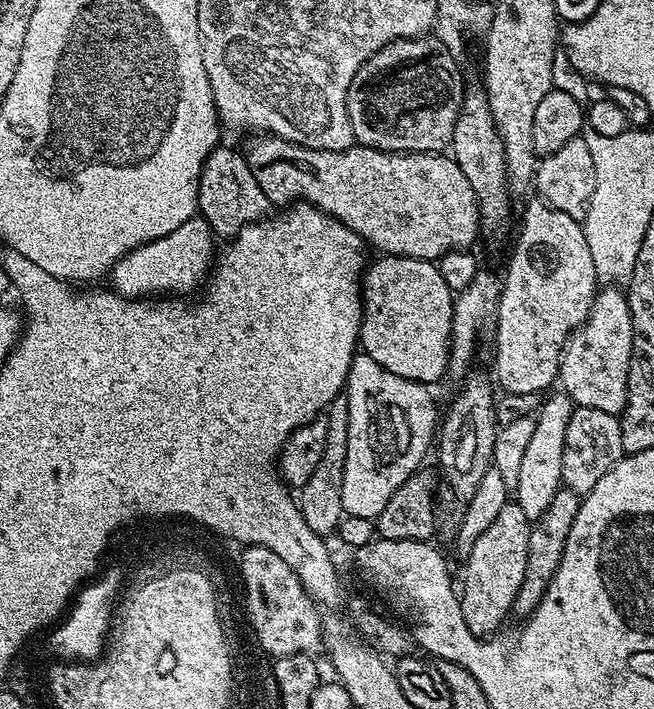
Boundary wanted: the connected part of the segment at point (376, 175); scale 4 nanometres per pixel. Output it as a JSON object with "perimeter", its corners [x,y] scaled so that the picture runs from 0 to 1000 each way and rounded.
{"perimeter":[[[420,189],[399,193],[381,206],[376,224],[411,289],[445,291],[469,283],[521,310],[581,358],[667,370],[685,355],[723,348],[728,327],[731,333],[725,262],[690,219],[586,214],[555,206],[512,214],[469,209]]]}

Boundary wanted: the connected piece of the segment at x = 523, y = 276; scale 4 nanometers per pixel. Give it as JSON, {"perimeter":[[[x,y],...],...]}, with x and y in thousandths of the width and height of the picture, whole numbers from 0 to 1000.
{"perimeter":[[[829,279],[818,281],[820,282],[810,283],[809,288],[804,289],[801,293],[801,312],[798,312],[797,316],[794,312],[792,327],[795,322],[795,334],[791,336],[789,346],[786,346],[783,350],[783,364],[777,372],[777,385],[769,385],[768,389],[765,425],[758,432],[758,444],[755,447],[755,464],[758,463],[758,530],[755,525],[755,536],[757,540],[763,543],[763,546],[766,542],[766,544],[771,546],[774,551],[784,553],[784,556],[789,559],[807,559],[812,556],[812,553],[829,551],[830,547],[839,546],[838,549],[843,549],[846,543],[852,540],[853,532],[856,529],[856,501],[859,501],[862,496],[862,487],[869,484],[875,470],[879,468],[882,463],[891,460],[891,457],[896,454],[896,449],[902,443],[902,437],[905,436],[905,433],[908,432],[908,426],[911,425],[911,415],[914,410],[914,391],[911,388],[911,382],[908,381],[908,364],[902,364],[902,347],[896,347],[896,336],[899,334],[899,327],[896,326],[894,317],[888,315],[888,312],[882,309],[882,306],[873,305],[872,302],[865,302],[864,299],[861,299],[859,296],[853,296],[852,293],[841,292],[841,289],[836,285],[833,285],[833,282],[830,282]]]}

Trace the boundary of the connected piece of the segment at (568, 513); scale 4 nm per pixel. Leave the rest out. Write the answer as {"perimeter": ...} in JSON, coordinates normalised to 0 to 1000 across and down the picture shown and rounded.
{"perimeter":[[[856,687],[853,697],[847,697],[835,725],[829,725],[829,731],[823,731],[813,739],[810,770],[804,779],[804,810],[800,811],[798,827],[792,829],[789,848],[783,852],[783,863],[795,867],[795,872],[806,872],[820,862],[847,810],[853,810],[853,798],[865,776],[865,759],[872,759],[872,742],[878,742],[878,731],[884,731],[888,704],[890,701],[878,691]]]}

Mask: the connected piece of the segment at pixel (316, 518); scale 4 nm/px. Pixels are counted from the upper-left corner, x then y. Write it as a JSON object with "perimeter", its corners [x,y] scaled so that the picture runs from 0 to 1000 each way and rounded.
{"perimeter":[[[531,557],[511,560],[498,577],[498,585],[498,635],[492,635],[492,647],[480,669],[474,669],[474,680],[456,690],[456,709],[462,731],[468,731],[468,742],[474,742],[480,753],[502,759],[506,757],[506,750],[509,755],[518,746],[520,736],[529,726],[523,714],[523,669],[529,669],[529,629],[535,618]]]}

